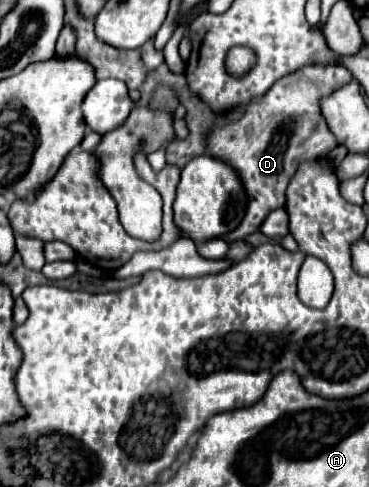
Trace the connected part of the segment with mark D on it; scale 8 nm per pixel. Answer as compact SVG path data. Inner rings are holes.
M305 67L279 79L261 99L251 101L241 119L225 121L221 127L215 125L207 133L207 153L229 161L239 171L249 195L247 215L241 225L227 235L229 241L259 231L271 211L285 207L285 191L299 165L315 161L337 147L335 135L331 135L327 127L319 103L323 97L351 81L353 75L345 67Z

